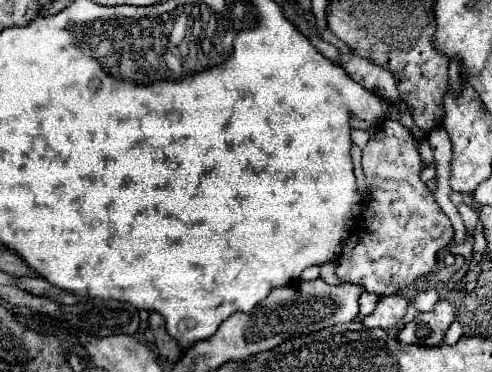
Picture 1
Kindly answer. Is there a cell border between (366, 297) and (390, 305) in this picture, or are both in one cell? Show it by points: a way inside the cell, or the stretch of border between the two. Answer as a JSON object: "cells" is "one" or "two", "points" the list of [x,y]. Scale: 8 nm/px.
{"cells":"two","points":[[362,321],[366,316],[368,316],[368,314],[371,314],[374,311],[374,308],[376,307],[376,304],[380,301],[381,297]]}

